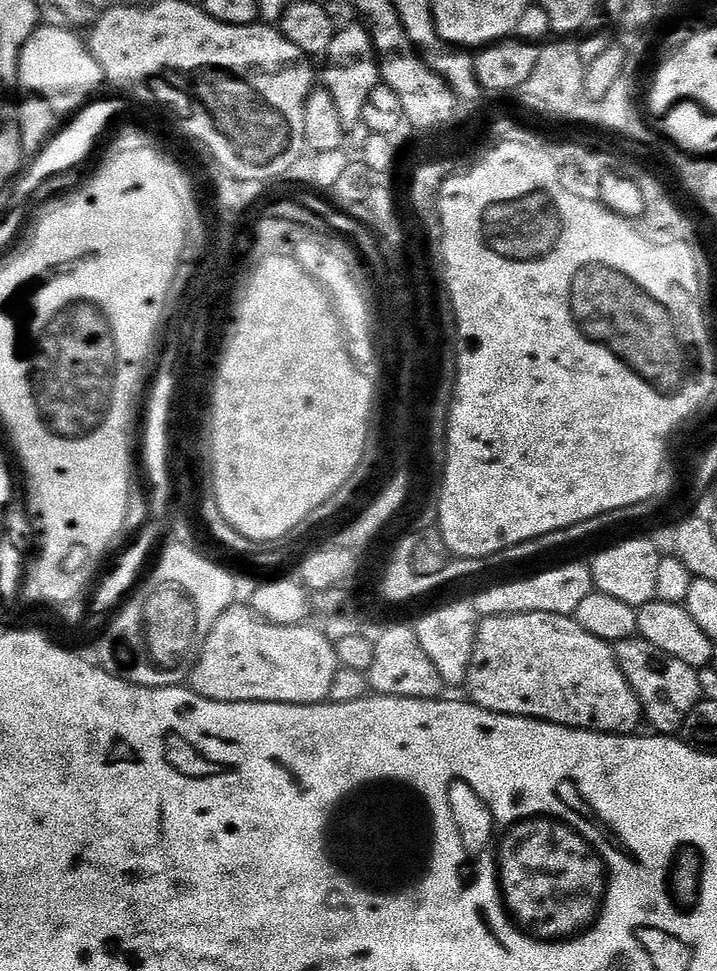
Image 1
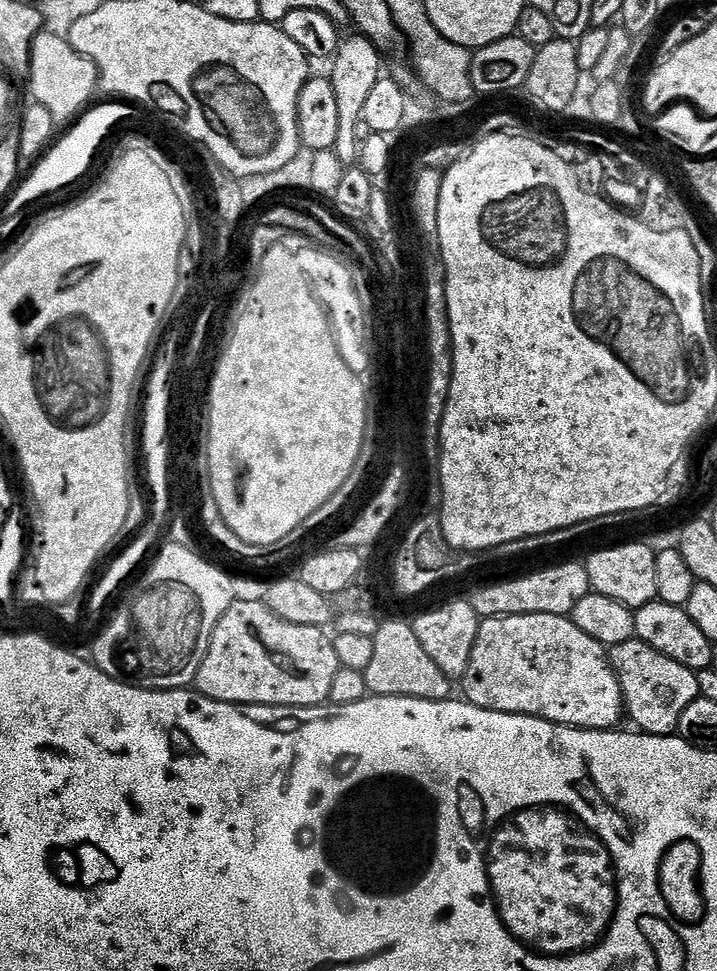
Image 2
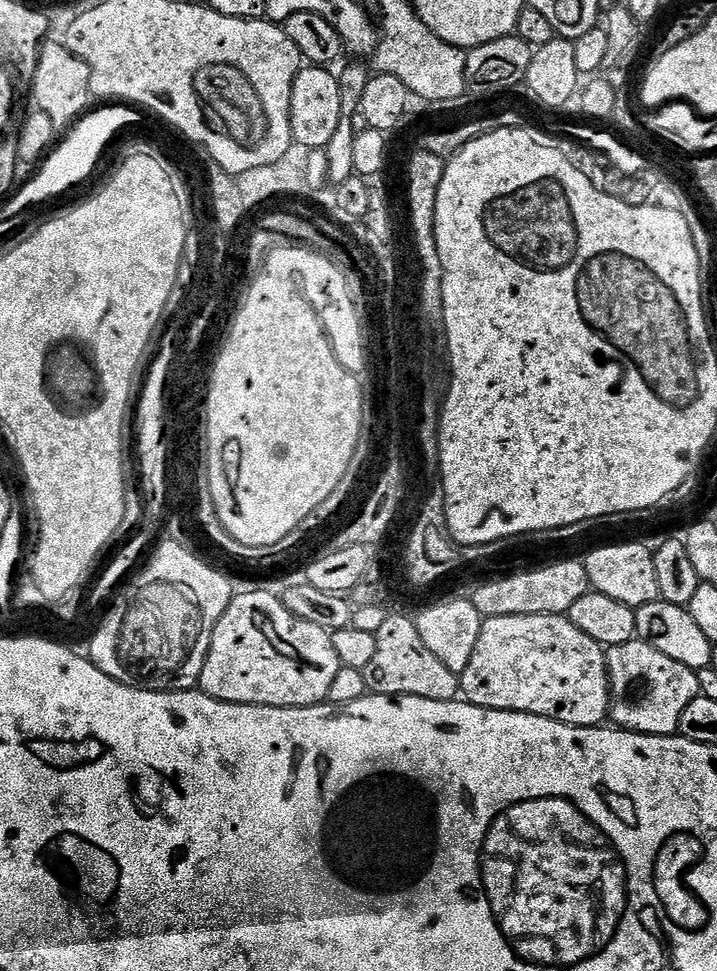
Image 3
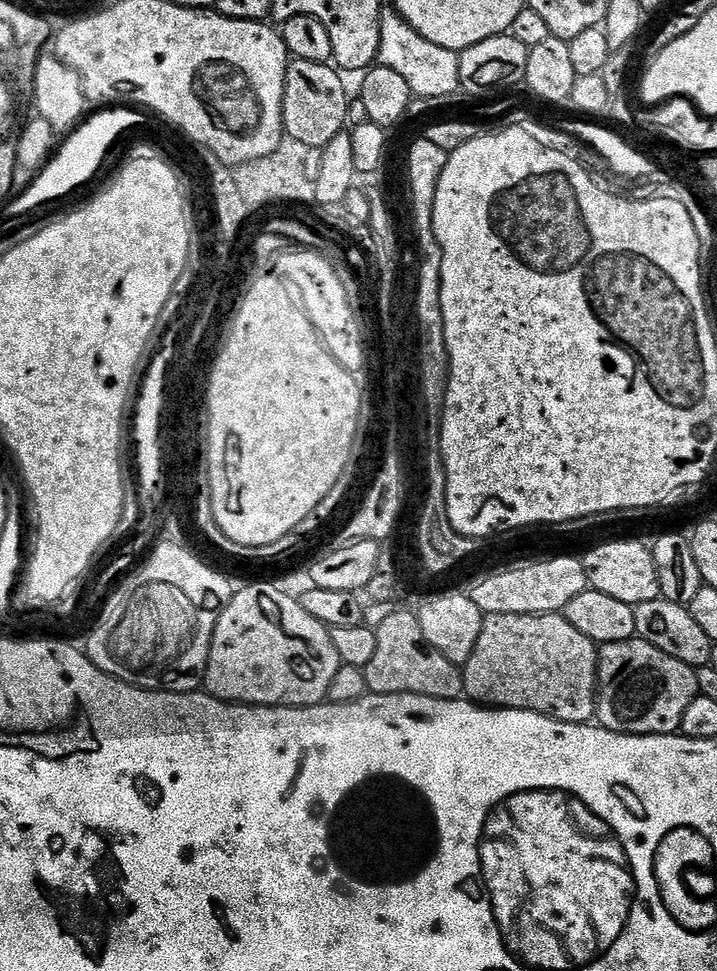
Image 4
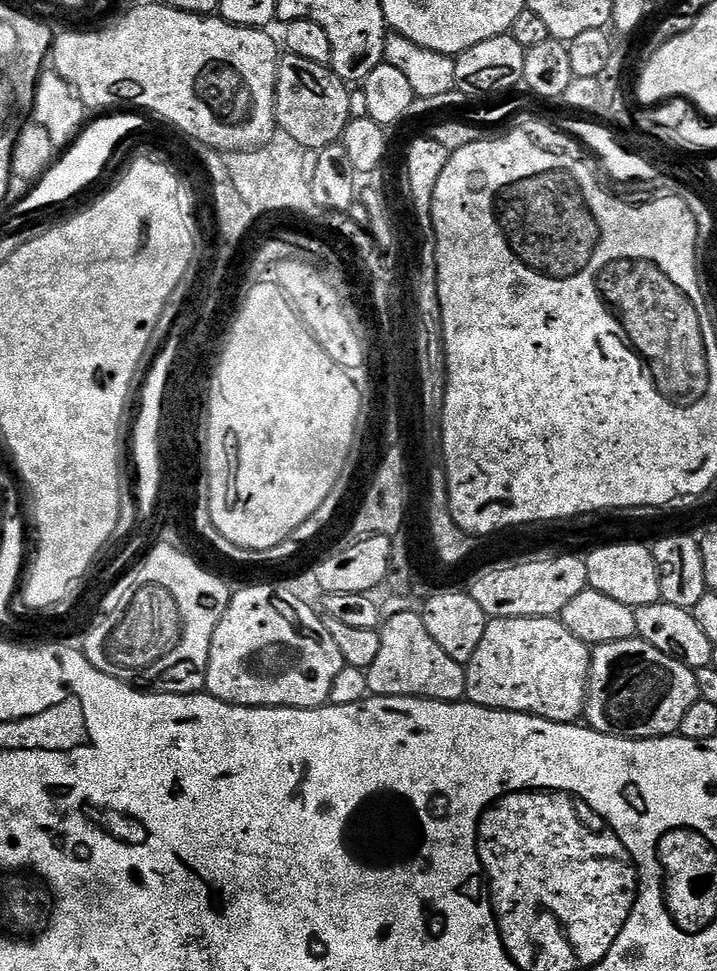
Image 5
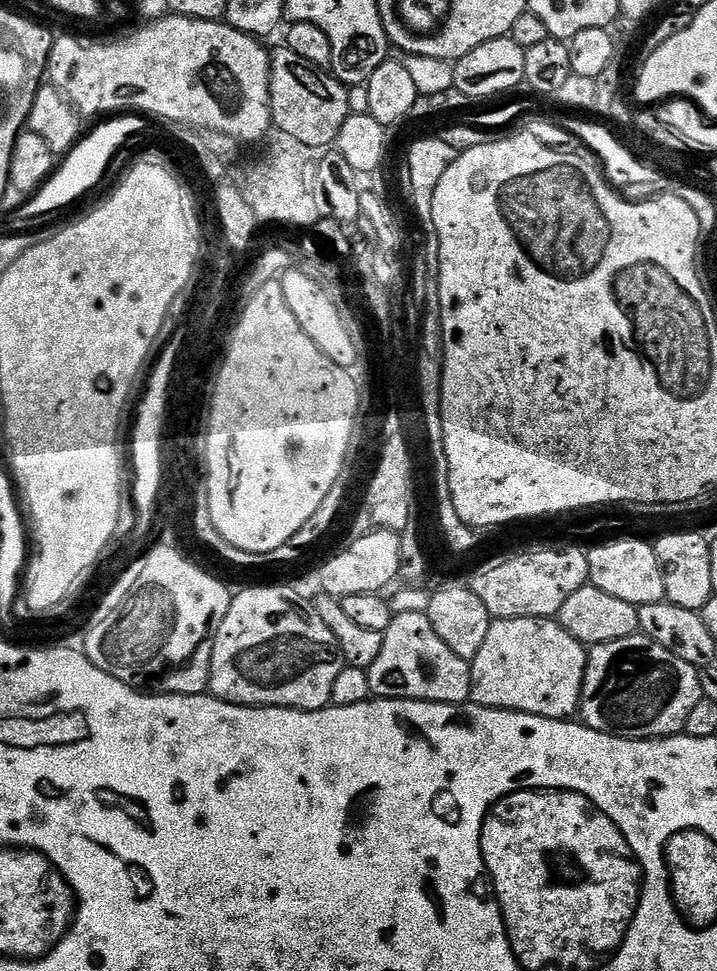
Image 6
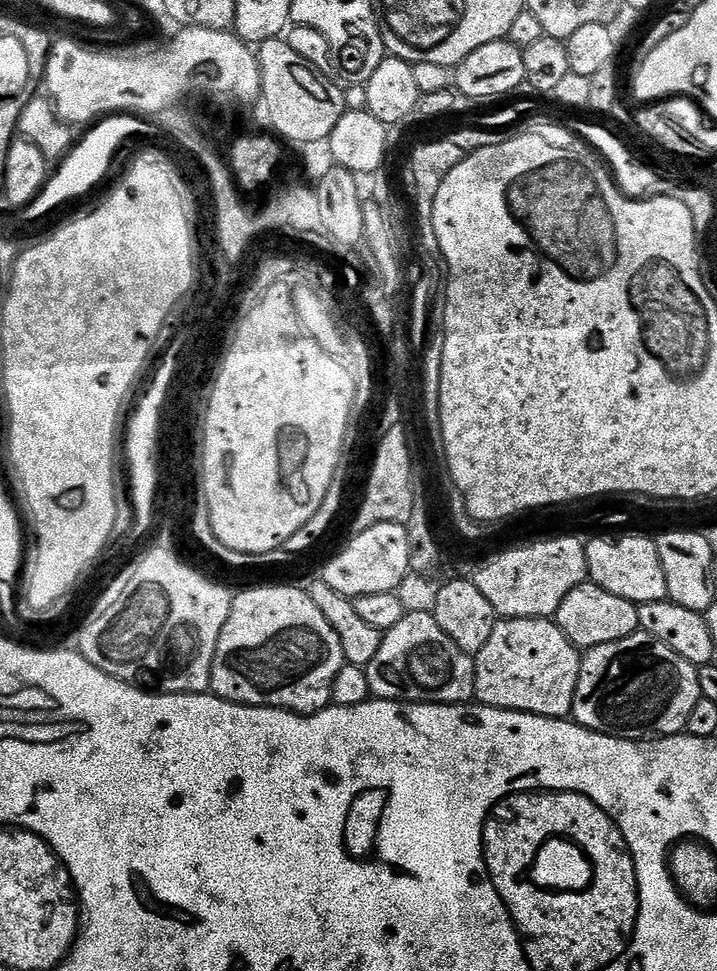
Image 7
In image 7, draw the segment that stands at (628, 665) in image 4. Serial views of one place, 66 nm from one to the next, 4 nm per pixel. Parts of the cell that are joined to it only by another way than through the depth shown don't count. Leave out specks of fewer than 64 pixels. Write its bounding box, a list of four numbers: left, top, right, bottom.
[570,631,700,740]

